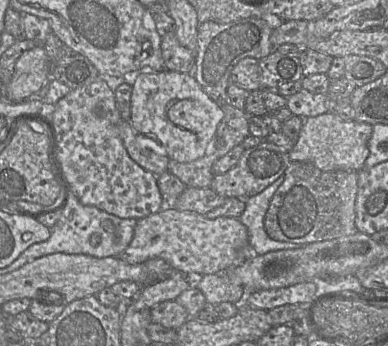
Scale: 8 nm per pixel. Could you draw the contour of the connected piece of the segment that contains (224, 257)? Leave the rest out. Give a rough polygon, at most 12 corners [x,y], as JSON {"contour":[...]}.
{"contour":[[165,206],[137,219],[118,257],[190,278],[251,255],[238,218]]}

